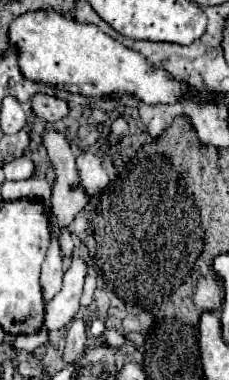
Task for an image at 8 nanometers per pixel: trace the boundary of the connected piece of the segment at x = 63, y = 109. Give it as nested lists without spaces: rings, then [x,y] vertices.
[[[34,95],[32,97],[32,111],[44,119],[46,123],[56,123],[68,113],[68,105],[62,99],[48,97],[48,95]]]

